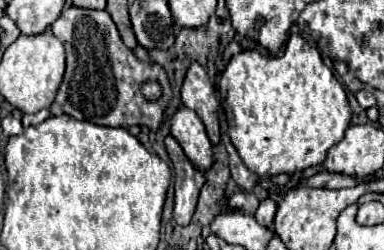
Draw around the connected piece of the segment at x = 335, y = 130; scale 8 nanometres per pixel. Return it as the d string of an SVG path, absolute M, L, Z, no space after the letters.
M291 34L285 52L275 56L243 50L231 56L219 80L227 110L229 138L245 166L257 176L293 174L323 164L331 146L343 140L351 122L351 106L343 86L323 64L317 46Z

